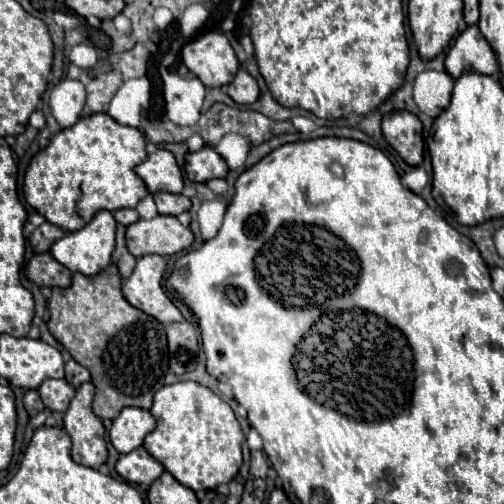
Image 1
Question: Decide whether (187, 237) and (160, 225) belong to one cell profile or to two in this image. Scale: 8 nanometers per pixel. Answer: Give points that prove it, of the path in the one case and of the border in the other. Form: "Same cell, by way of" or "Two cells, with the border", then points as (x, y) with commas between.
Same cell, by way of (182, 243)

